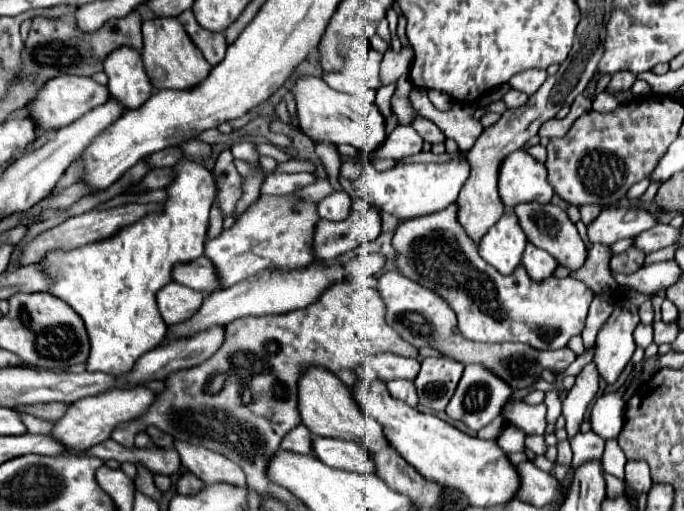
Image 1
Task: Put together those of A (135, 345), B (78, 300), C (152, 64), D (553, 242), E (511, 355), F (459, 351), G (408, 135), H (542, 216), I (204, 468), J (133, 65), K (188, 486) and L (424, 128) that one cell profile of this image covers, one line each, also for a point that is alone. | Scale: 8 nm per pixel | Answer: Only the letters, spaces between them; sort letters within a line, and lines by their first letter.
A B
C
D H
E F
G
I
J
K
L

